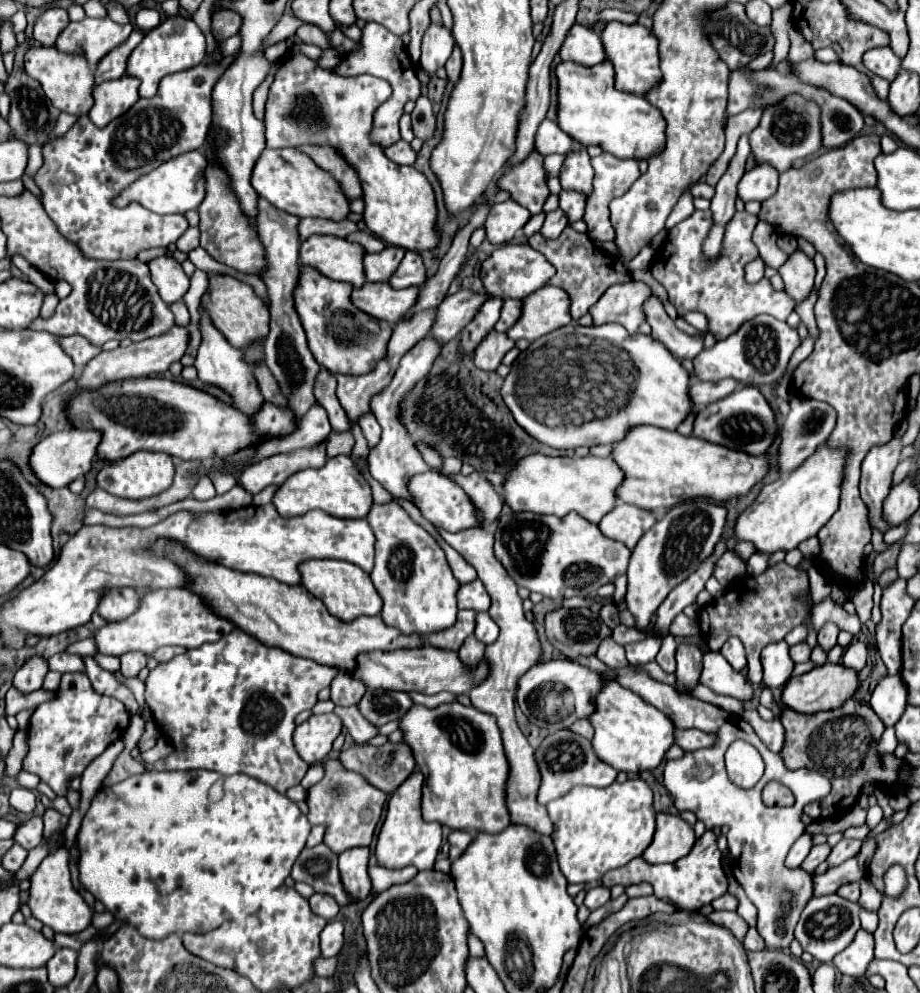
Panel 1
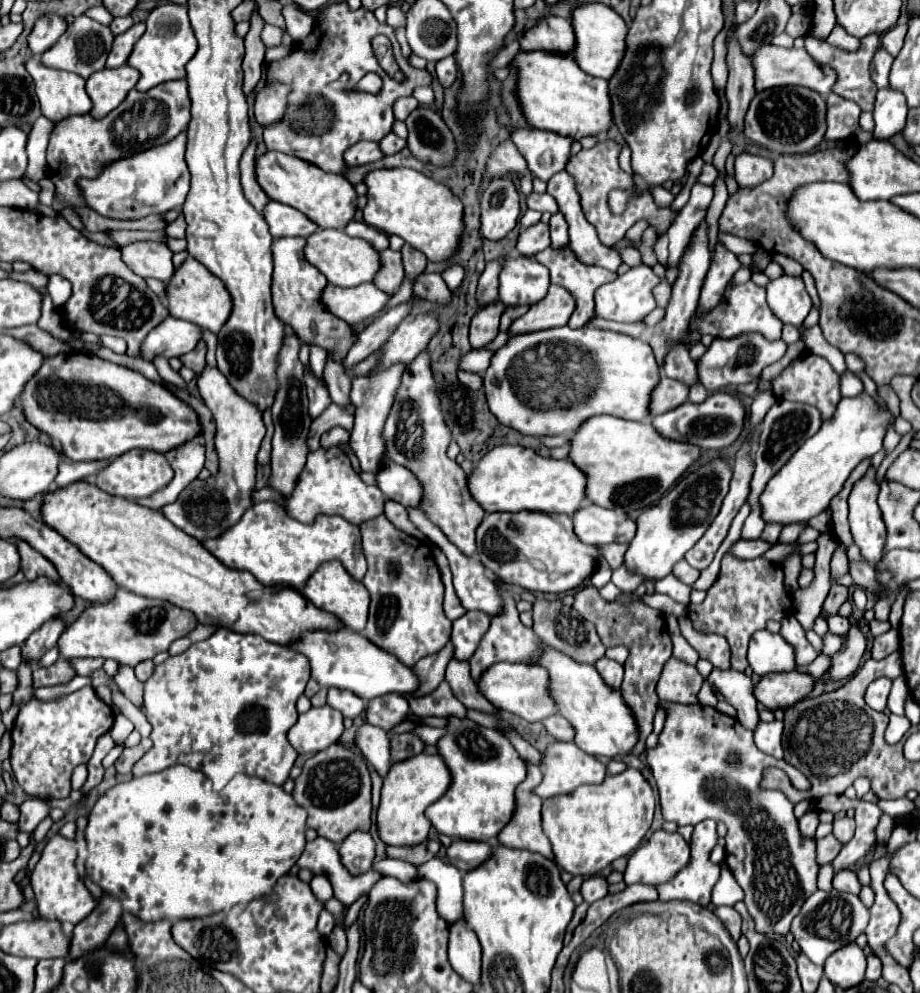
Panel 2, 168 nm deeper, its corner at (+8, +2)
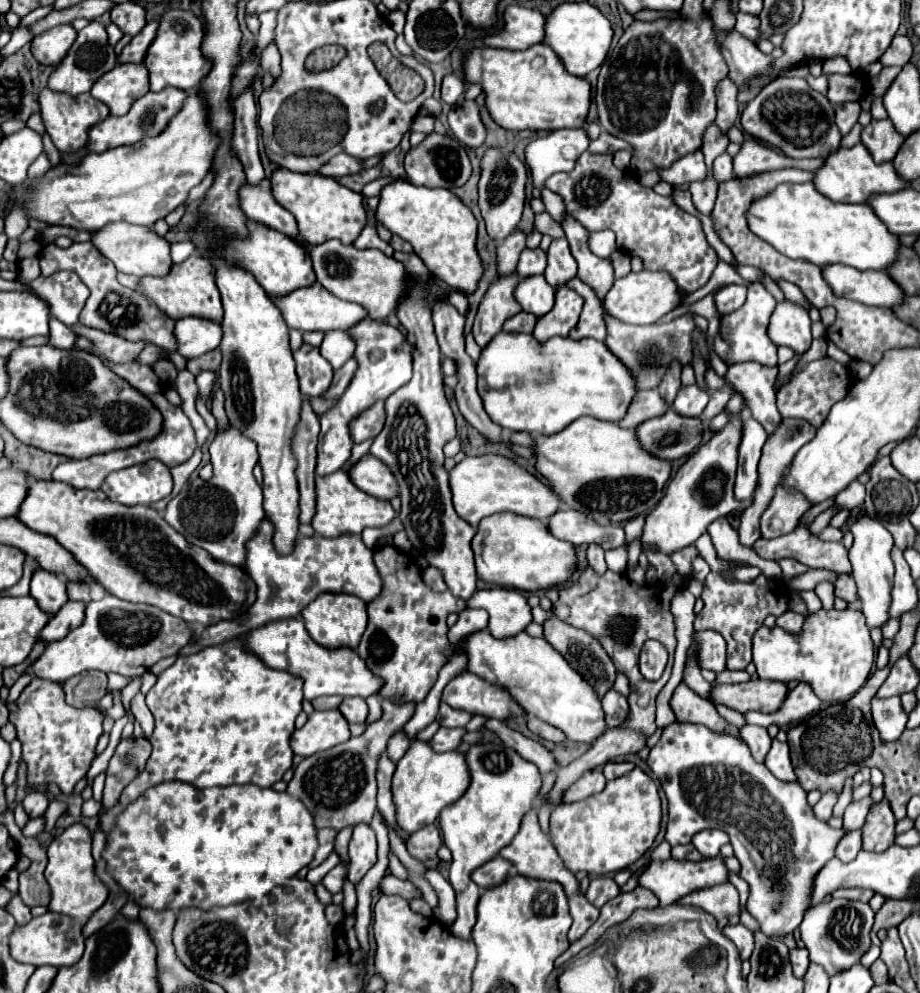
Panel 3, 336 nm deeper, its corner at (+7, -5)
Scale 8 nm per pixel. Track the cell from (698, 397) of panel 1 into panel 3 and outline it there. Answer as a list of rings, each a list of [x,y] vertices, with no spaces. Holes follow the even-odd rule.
[[[644,390],[644,392],[638,392],[630,400],[626,416],[622,420],[618,420],[616,424],[620,424],[622,428],[636,428],[636,424],[640,424],[652,416],[660,416],[666,410],[668,408],[664,408],[664,402],[660,400],[660,394],[656,390]]]

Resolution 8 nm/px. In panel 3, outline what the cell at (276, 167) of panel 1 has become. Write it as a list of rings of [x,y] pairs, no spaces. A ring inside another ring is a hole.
[[[280,168],[272,174],[270,182],[276,202],[282,204],[298,220],[300,236],[312,246],[332,238],[340,240],[342,244],[352,244],[366,226],[366,210],[362,194],[352,192],[350,188],[338,184],[334,178],[326,178],[320,174],[298,174]]]

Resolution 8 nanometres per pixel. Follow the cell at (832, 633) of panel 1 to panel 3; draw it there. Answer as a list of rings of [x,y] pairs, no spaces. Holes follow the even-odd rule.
[[[838,574],[834,584],[836,584],[836,590],[834,590],[836,596],[844,598],[848,604],[858,600],[858,596],[856,596],[856,582],[854,582],[852,574]]]

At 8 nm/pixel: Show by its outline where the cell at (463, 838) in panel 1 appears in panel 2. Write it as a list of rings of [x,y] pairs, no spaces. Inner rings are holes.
[[[453,839],[447,847],[449,863],[455,865],[459,871],[471,871],[481,865],[491,855],[491,845],[483,841],[467,841],[467,839]]]

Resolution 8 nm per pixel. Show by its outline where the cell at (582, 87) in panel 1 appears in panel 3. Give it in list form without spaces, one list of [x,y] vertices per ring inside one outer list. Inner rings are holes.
[[[534,44],[526,50],[472,48],[464,56],[462,72],[468,84],[482,86],[486,108],[492,120],[502,128],[538,132],[580,128],[586,120],[590,104],[588,80],[572,76],[546,44]]]

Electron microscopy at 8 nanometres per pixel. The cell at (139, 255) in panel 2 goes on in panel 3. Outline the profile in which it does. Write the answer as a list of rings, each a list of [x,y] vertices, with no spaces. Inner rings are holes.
[[[110,222],[92,234],[92,244],[100,250],[102,256],[114,262],[118,272],[124,272],[124,274],[166,276],[172,266],[170,244],[162,236],[158,236],[152,228],[146,228],[146,226],[136,226],[128,222]]]

